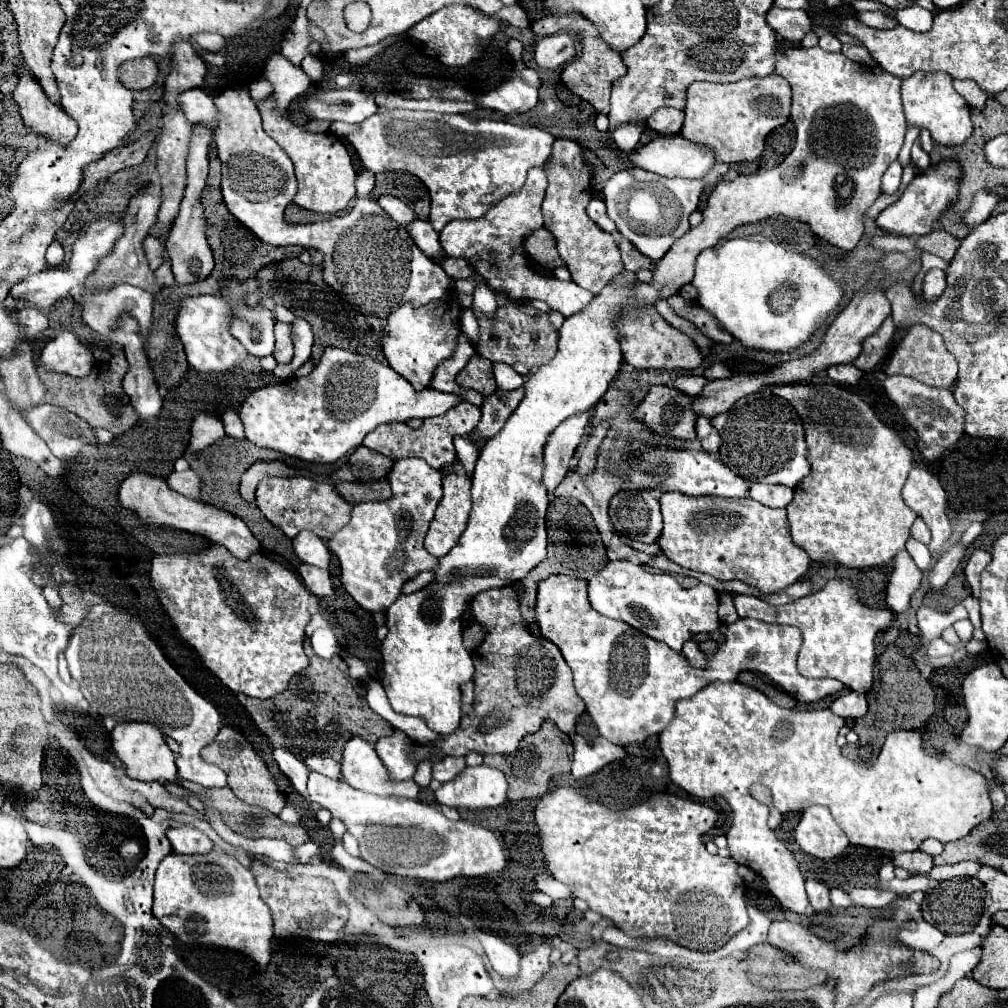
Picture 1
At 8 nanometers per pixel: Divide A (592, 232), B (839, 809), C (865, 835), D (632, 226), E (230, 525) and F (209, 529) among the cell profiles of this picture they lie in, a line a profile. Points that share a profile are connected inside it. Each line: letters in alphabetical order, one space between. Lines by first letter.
A
B C
D
E F

